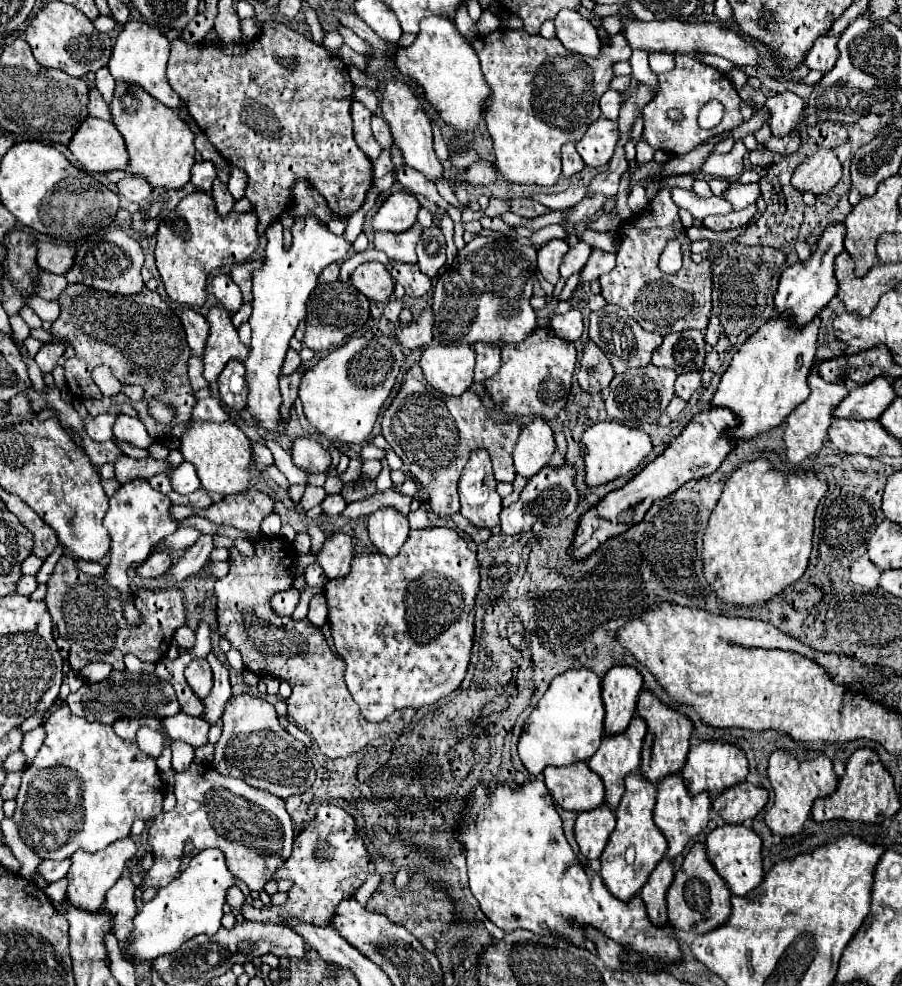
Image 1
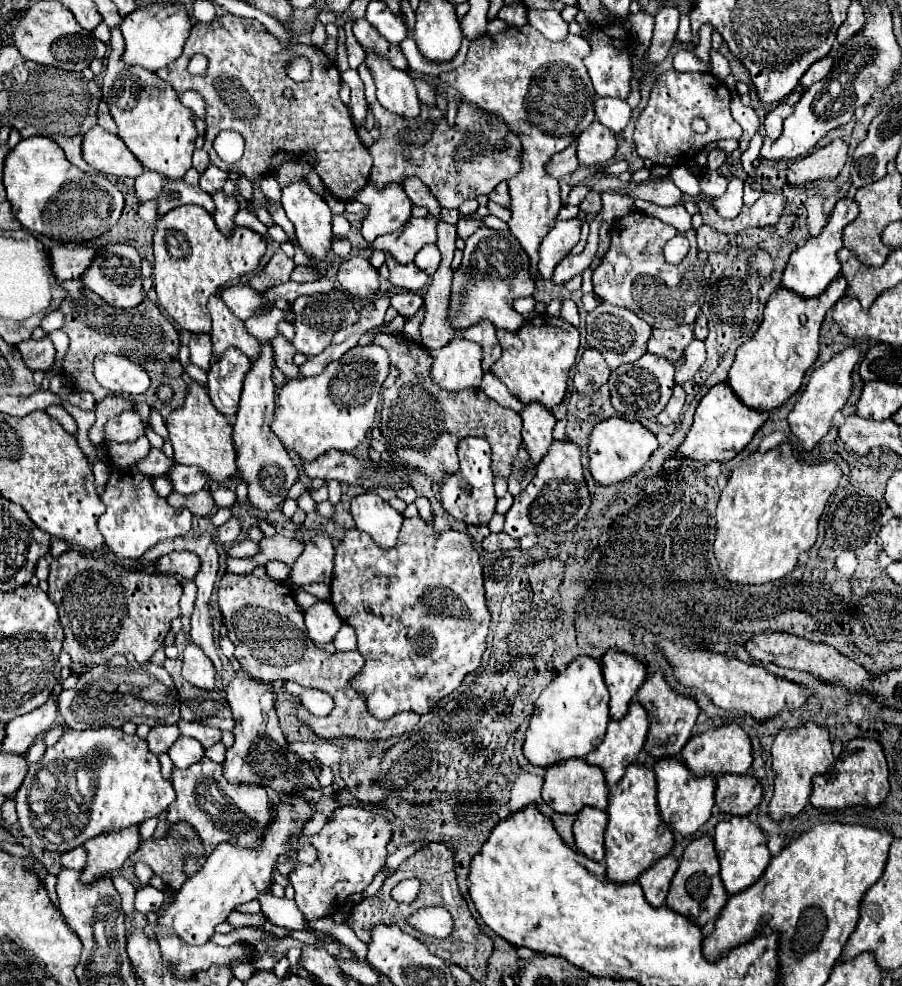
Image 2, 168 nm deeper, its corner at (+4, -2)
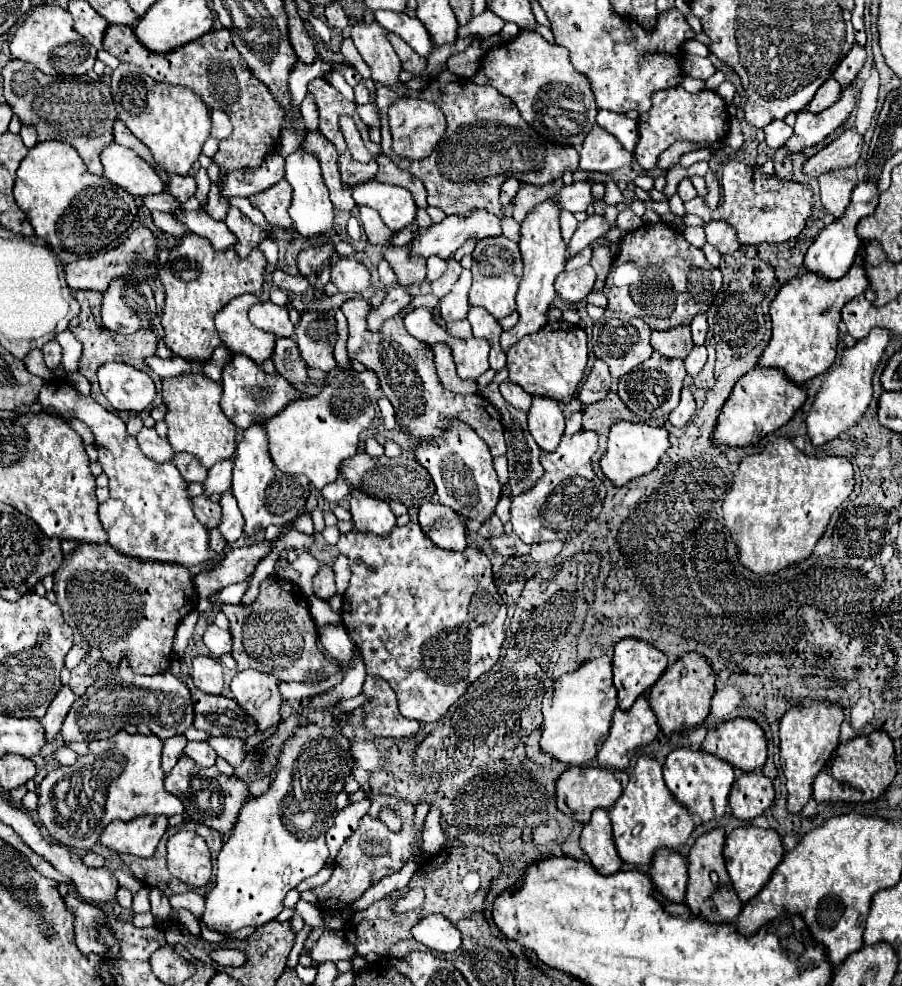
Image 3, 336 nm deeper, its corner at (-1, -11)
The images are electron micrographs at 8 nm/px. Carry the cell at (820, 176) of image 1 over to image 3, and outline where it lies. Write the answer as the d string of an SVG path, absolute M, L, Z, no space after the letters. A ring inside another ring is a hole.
M848 128L834 142L830 142L826 148L822 148L814 156L810 156L804 164L804 172L808 176L818 178L820 174L824 174L828 170L854 166L860 158L862 144L864 144L864 140L856 132L856 128Z

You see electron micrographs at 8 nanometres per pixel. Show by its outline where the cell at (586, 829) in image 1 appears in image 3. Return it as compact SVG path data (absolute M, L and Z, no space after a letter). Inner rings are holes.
M594 810L592 820L582 830L580 846L590 856L592 866L602 874L614 874L624 864L616 852L612 838L612 822L606 810Z

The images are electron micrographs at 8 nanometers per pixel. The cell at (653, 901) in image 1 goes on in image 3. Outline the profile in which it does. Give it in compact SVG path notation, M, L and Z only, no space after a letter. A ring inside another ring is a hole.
M658 848L652 858L648 874L656 890L672 902L682 902L686 896L686 882L688 882L688 868L686 860L680 852Z

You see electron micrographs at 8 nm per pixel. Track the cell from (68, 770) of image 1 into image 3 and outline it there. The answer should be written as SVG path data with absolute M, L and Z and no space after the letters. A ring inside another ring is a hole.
M120 730L108 740L94 740L90 744L90 754L80 756L74 766L60 766L52 770L40 784L40 800L38 800L38 816L40 824L52 842L60 842L70 846L74 852L90 852L98 842L102 830L116 818L128 822L142 814L184 814L182 802L164 790L164 772L160 766L162 756L162 740L156 734L128 734Z

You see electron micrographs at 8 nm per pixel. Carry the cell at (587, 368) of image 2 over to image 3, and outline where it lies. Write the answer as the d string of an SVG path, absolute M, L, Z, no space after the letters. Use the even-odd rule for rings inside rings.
M596 360L588 378L582 382L578 398L582 404L594 404L598 400L602 400L608 392L610 392L610 372L606 368L606 362Z

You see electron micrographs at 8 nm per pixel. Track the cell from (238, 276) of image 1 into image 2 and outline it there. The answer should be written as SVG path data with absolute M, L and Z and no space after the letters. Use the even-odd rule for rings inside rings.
M281 249L269 259L263 271L253 273L247 277L247 285L253 287L253 291L267 291L269 287L275 287L279 283L289 281L291 271L295 269L295 263L291 257L287 257Z

